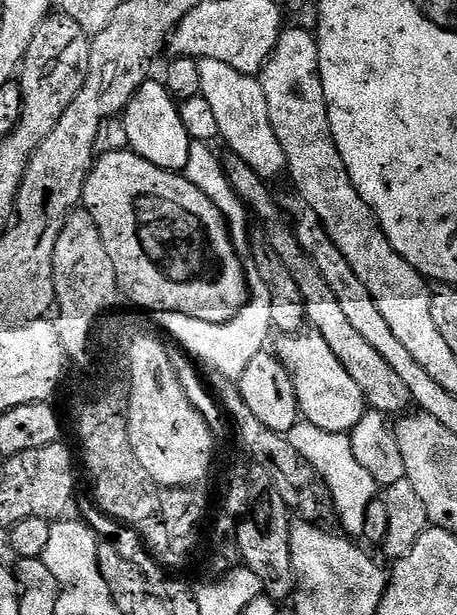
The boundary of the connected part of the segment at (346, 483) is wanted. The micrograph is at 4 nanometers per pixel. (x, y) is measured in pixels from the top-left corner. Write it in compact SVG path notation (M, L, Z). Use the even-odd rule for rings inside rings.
M298 421L289 431L288 437L291 445L299 449L301 456L309 462L310 467L316 469L317 475L327 485L333 498L333 514L336 522L341 522L340 530L349 537L363 536L363 521L367 519L367 505L371 505L371 501L378 498L379 484L375 477L371 477L371 473L367 473L367 469L363 469L363 465L359 465L358 459L355 458L355 449L351 449L348 434L327 433L327 429L319 429L315 421L309 421L309 423Z

